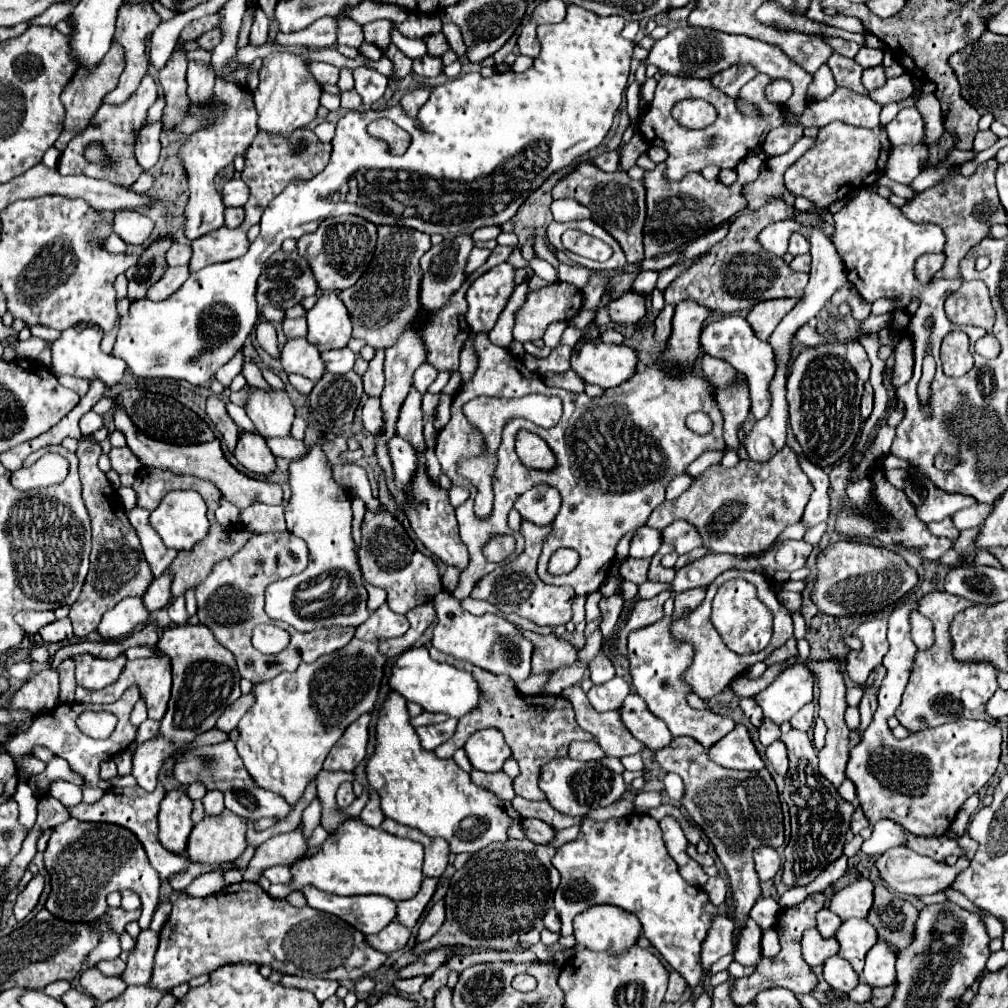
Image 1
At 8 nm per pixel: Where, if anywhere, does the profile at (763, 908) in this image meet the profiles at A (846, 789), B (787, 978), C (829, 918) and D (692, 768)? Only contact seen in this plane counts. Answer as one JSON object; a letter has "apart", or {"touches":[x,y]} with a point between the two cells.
{"A":"apart","B":{"touches":[775,918]},"C":"apart","D":{"touches":[752,907]}}

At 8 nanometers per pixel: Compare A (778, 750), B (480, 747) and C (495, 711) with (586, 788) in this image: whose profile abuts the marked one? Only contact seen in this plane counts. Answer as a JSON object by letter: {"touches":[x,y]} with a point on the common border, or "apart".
{"A":"apart","B":"apart","C":{"touches":[539,773]}}

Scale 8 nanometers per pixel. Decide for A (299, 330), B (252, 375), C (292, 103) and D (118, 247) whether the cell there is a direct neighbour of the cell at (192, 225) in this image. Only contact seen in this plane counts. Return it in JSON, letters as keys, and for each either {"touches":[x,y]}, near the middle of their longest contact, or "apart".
{"A":"apart","B":"apart","C":{"touches":[255,112]},"D":"apart"}

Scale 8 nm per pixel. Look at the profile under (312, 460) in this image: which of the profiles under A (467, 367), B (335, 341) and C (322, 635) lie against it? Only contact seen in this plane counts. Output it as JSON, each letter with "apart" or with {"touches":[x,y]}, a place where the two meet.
{"A":"apart","B":"apart","C":{"touches":[289,577]}}

